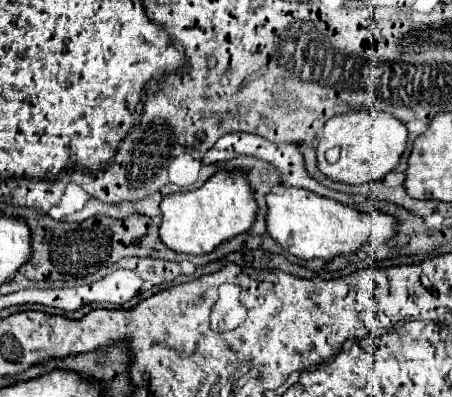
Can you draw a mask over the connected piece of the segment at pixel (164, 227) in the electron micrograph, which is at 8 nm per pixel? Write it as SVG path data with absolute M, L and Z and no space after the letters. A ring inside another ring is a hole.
M218 170L210 180L202 184L202 188L190 192L174 192L162 198L160 238L168 248L184 254L208 254L218 244L252 228L258 214L258 202L248 182L248 174L244 176L236 172L238 170Z

